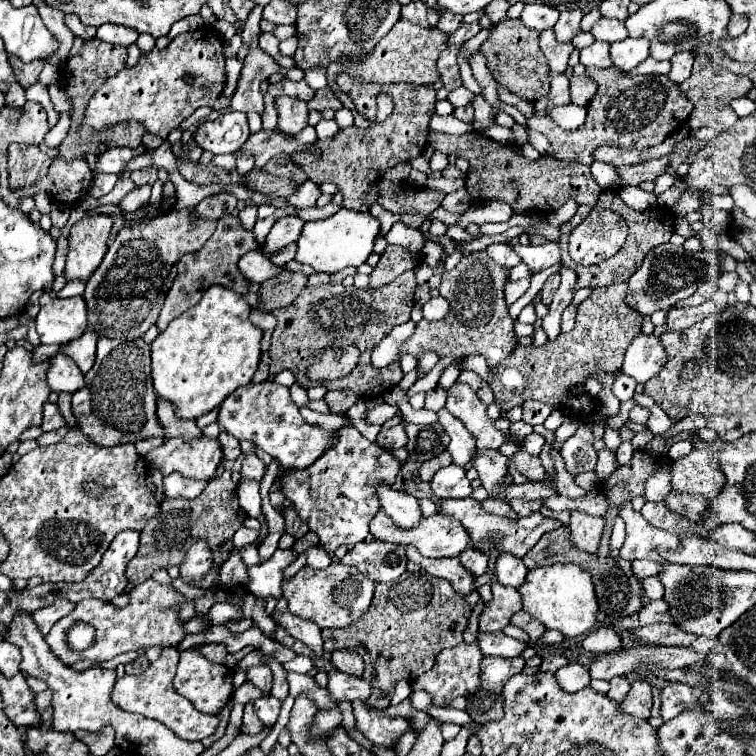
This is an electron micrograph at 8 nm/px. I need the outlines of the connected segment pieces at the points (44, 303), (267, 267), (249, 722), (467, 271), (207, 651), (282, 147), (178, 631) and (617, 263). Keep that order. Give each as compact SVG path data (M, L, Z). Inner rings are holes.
M43 293L39 303L41 303L41 311L37 315L37 333L39 333L41 343L61 345L61 343L69 343L73 339L79 339L85 333L85 329L87 329L87 311L85 311L83 297L59 299L55 295Z
M261 249L255 251L247 251L241 259L239 259L239 271L243 277L255 281L255 283L263 283L265 279L277 275L277 271L281 271L283 267L273 265L263 253Z
M249 701L245 705L245 715L243 715L243 727L241 731L247 735L257 735L263 729L263 723L257 719L255 711L253 711L253 701Z
M475 251L475 253L467 255L467 257L461 257L461 261L459 261L459 265L455 269L443 273L443 279L441 279L441 285L439 285L439 293L449 301L447 317L441 319L441 321L435 321L435 323L427 323L427 321L417 323L415 333L405 341L405 347L401 351L411 353L415 357L419 357L425 351L435 351L441 359L453 355L455 365L461 365L461 361L465 357L483 355L489 367L499 365L515 349L515 343L517 343L513 339L515 337L513 319L509 317L509 307L507 307L505 295L503 295L505 283L507 283L507 269L503 269L499 263L495 263L487 255L487 251Z
M209 643L205 647L201 647L201 653L211 659L213 663L225 663L227 657L227 647L223 643Z
M279 129L273 131L259 131L255 135L251 135L245 145L235 153L235 157L247 155L247 157L255 157L255 167L261 169L273 155L277 153L291 153L291 151L301 151L307 145L295 141L293 137L287 137L285 133L281 133Z
M147 579L145 583L131 589L129 607L125 607L125 609L119 609L113 603L105 603L105 601L99 601L99 599L79 601L77 607L67 617L59 619L53 625L49 635L45 635L45 641L49 643L55 657L59 657L65 665L73 665L75 661L81 661L81 659L101 663L101 661L113 659L119 653L149 649L153 645L171 647L171 645L177 645L185 637L183 623L177 621L177 611L179 611L183 601L185 601L185 597L179 591L175 591L173 587L165 587L165 585L159 585L153 579ZM73 621L87 621L97 631L97 641L93 643L93 647L85 649L83 653L73 653L67 647L66 632L73 625Z
M611 189L611 191L603 191L603 193L599 195L599 203L597 203L597 205L599 205L601 209L619 213L619 219L617 219L617 221L623 219L623 225L617 225L615 233L617 233L617 237L623 237L625 243L623 243L623 247L617 251L615 257L609 257L609 259L605 259L605 261L601 261L601 263L597 263L597 265L589 265L589 267L577 265L577 263L571 259L571 233L573 233L573 227L575 227L577 223L581 223L583 219L587 219L589 215L589 207L587 207L587 205L579 205L577 213L573 215L573 219L569 219L567 223L563 223L563 225L559 227L559 231L561 231L561 239L559 239L561 263L577 273L577 285L573 287L573 291L583 289L583 287L603 287L603 285L613 285L613 283L625 283L625 281L629 279L629 275L633 275L633 271L637 271L637 267L641 265L641 259L643 259L653 247L657 247L657 245L661 245L661 243L667 243L669 237L671 237L671 233L675 231L675 215L671 213L671 209L655 207L655 209L651 209L651 211L633 211L631 207L627 207L627 205L621 201L619 193L613 191L613 189Z

